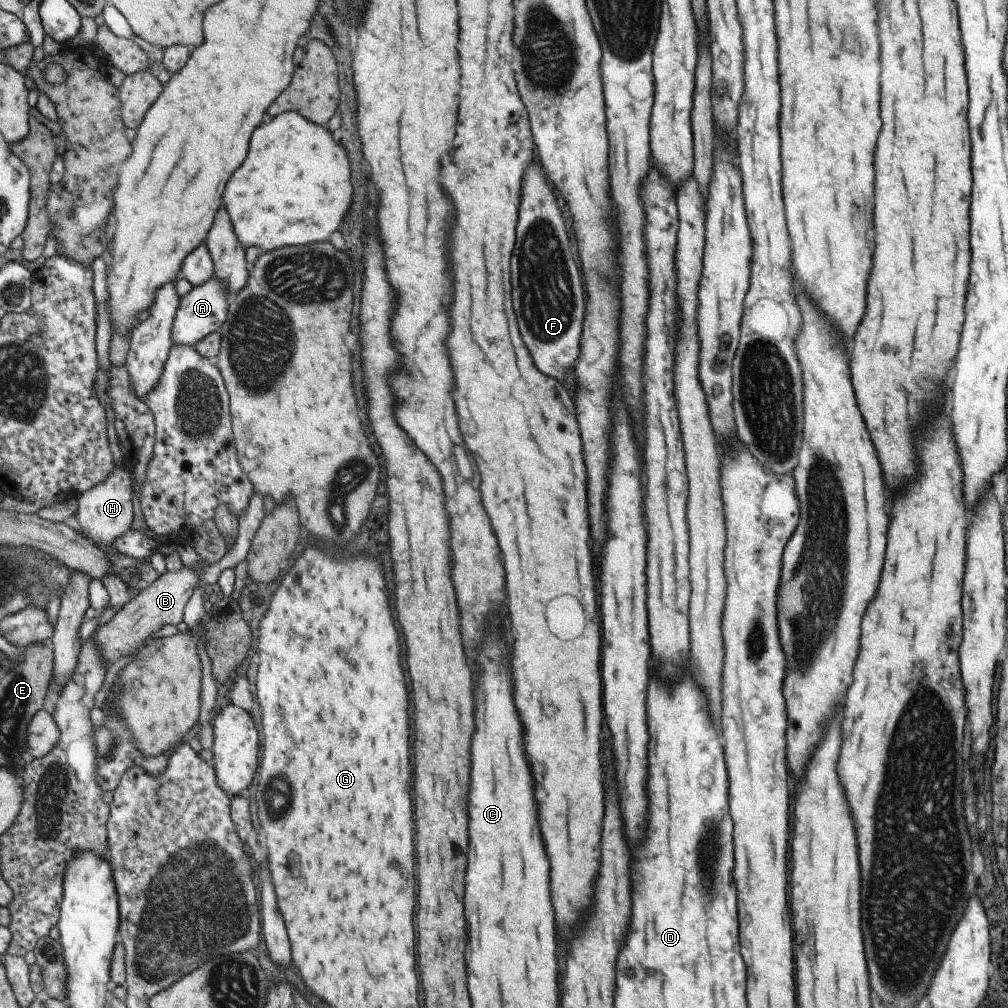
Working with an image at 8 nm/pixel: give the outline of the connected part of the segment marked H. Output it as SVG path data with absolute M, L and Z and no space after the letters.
M119 466L109 480L97 484L97 488L87 490L78 498L78 511L76 513L79 522L79 533L101 546L113 547L113 542L119 540L125 532L131 530L133 524L133 482L131 474Z

